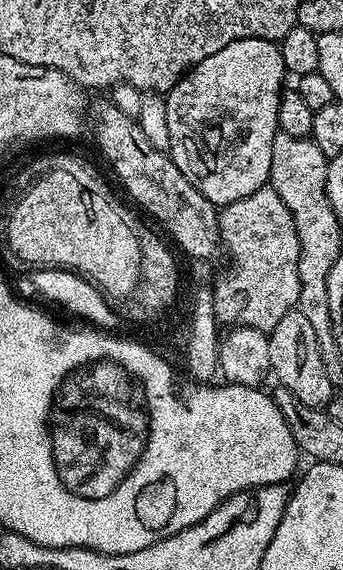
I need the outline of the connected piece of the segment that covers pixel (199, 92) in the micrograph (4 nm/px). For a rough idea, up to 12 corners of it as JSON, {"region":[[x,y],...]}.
{"region":[[243,38],[167,91],[171,160],[216,207],[268,182],[286,71]]}

